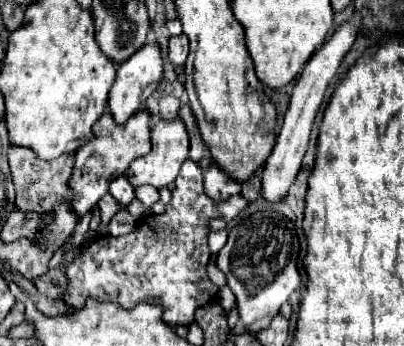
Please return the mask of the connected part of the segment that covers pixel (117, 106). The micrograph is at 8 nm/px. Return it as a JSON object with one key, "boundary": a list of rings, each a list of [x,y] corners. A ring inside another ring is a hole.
{"boundary":[[[156,41],[146,43],[128,61],[124,61],[118,67],[118,75],[116,75],[114,87],[110,89],[110,99],[108,99],[108,107],[110,107],[110,113],[112,113],[114,121],[116,123],[126,123],[130,119],[130,115],[140,111],[144,107],[146,99],[156,91],[158,83],[162,81],[162,75],[164,75],[162,53],[160,53],[160,45]]]}

